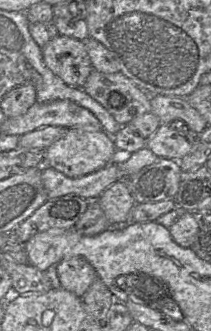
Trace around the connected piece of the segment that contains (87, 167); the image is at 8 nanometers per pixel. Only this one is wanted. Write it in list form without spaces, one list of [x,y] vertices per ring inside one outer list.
[[[72,128],[45,150],[44,165],[54,168],[67,177],[76,178],[96,172],[117,159],[118,151],[113,138],[105,131]]]

